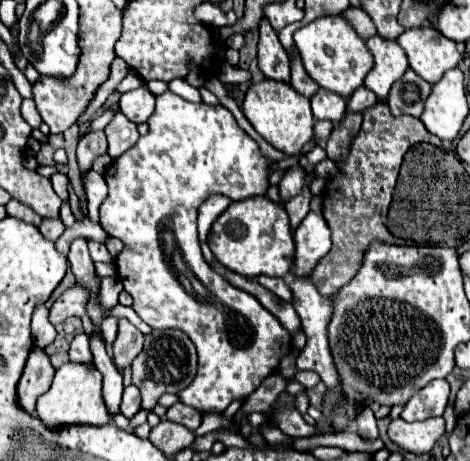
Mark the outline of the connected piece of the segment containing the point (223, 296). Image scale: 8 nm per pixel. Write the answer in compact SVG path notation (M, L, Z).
M166 91L156 97L156 111L148 119L148 133L134 147L122 153L106 171L108 197L100 205L100 225L110 237L124 241L124 251L116 257L118 277L134 299L134 309L154 329L182 329L198 349L196 381L178 393L184 405L204 413L222 413L234 399L248 397L258 385L274 373L282 357L290 353L290 333L268 313L250 293L224 281L202 257L198 245L196 217L200 203L212 193L222 193L232 201L252 195L264 195L268 185L268 163L258 153L258 143L236 123L234 115L220 103L188 103Z

